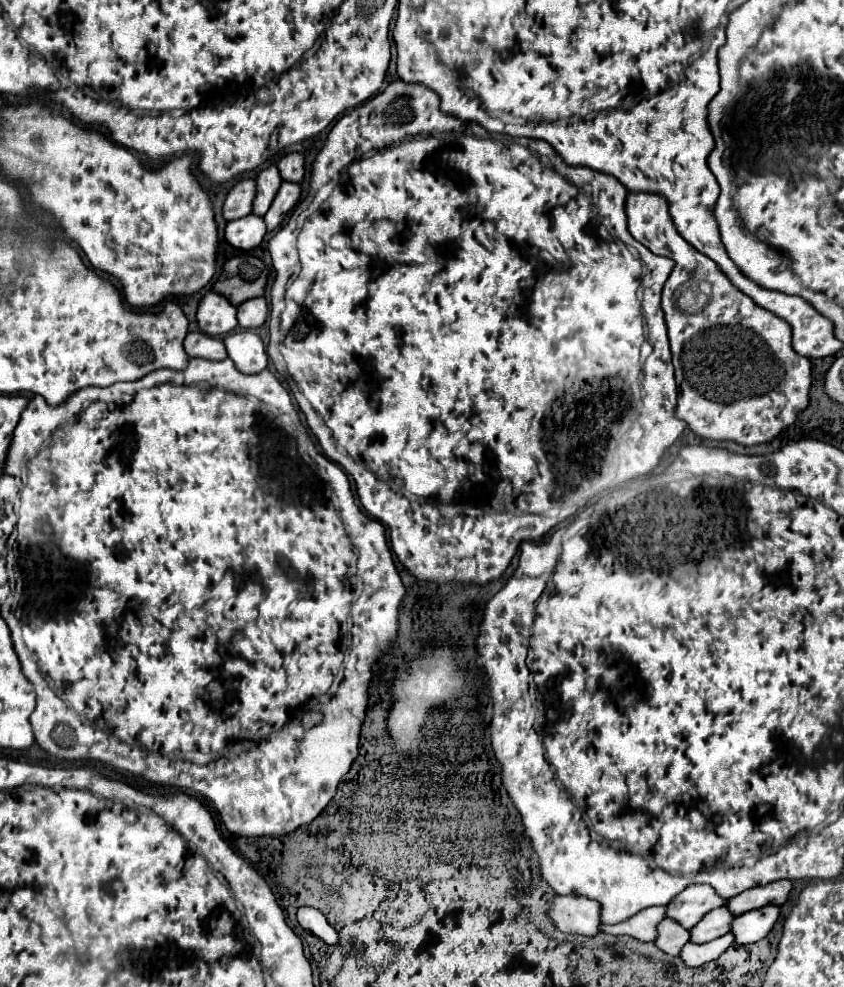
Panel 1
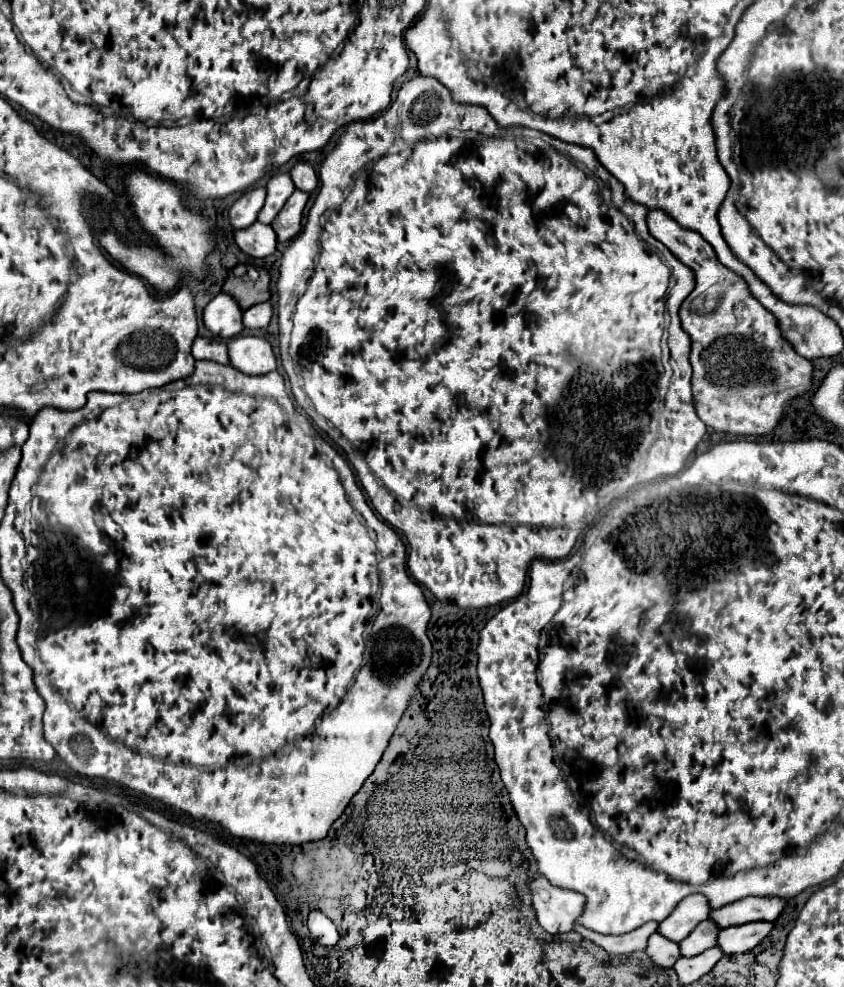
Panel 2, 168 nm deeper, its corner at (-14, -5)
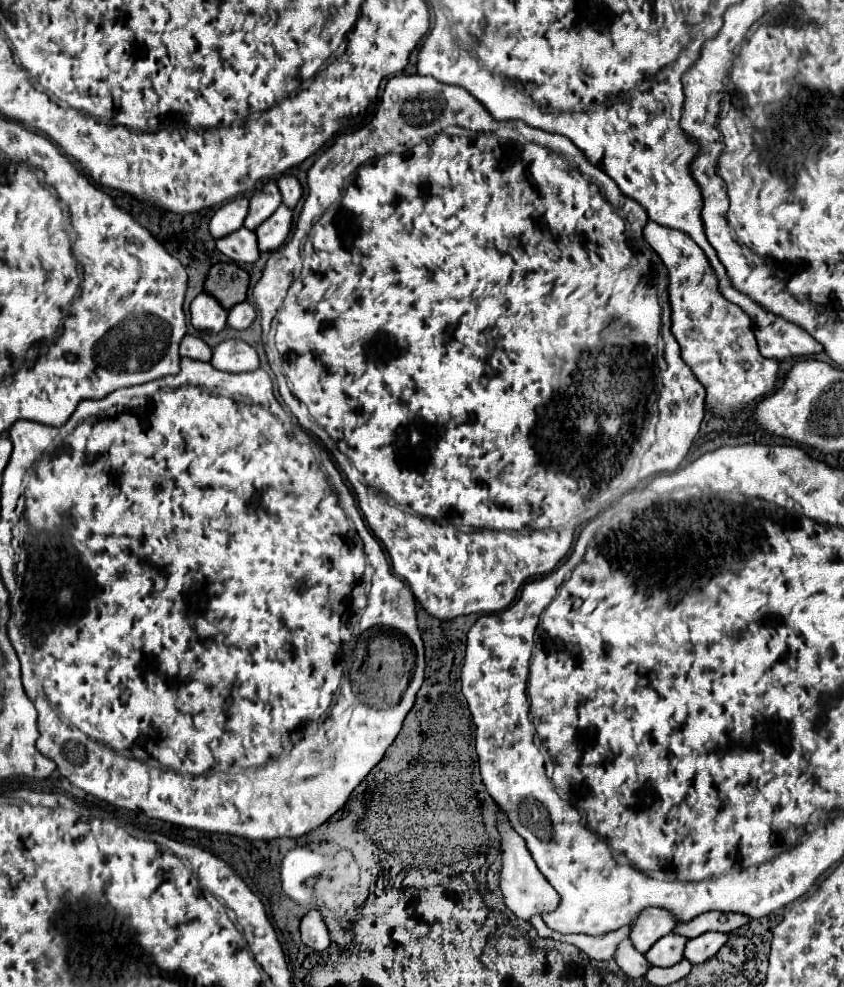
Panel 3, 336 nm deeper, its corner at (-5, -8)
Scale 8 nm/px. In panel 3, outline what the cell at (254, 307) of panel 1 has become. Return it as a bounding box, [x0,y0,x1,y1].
[227,301,255,329]

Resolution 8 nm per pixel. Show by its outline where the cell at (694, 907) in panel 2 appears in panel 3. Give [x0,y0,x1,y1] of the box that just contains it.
[629,909,677,953]

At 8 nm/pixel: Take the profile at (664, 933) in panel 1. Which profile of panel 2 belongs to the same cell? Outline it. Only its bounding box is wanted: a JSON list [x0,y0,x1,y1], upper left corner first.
[646,934,682,968]

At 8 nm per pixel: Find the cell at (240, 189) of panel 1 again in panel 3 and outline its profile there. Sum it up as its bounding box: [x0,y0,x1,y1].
[209,197,249,239]

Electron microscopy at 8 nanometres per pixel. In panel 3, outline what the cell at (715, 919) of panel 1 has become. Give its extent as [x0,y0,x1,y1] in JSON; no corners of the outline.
[645,933,687,967]

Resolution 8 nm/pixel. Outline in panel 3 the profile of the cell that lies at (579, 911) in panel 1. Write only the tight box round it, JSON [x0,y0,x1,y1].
[497,809,559,921]

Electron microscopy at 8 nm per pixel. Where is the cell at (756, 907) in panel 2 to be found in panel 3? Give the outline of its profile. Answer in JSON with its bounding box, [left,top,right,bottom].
[675,913,747,939]

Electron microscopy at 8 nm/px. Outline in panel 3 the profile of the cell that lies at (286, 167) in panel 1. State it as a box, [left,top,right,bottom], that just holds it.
[277,175,303,209]

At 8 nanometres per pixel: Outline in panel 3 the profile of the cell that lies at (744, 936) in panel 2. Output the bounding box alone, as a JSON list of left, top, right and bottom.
[683,933,729,965]

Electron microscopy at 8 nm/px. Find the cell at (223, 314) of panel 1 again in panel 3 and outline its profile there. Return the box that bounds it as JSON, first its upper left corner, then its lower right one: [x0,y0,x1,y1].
[191,293,227,333]

